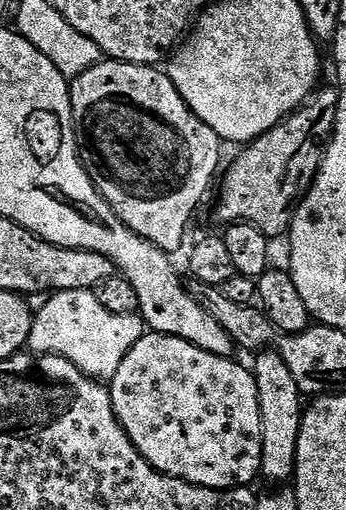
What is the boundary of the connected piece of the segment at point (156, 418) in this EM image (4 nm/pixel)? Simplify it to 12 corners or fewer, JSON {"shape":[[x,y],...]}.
{"shape":[[146,332],[109,395],[161,474],[261,472],[252,369]]}

